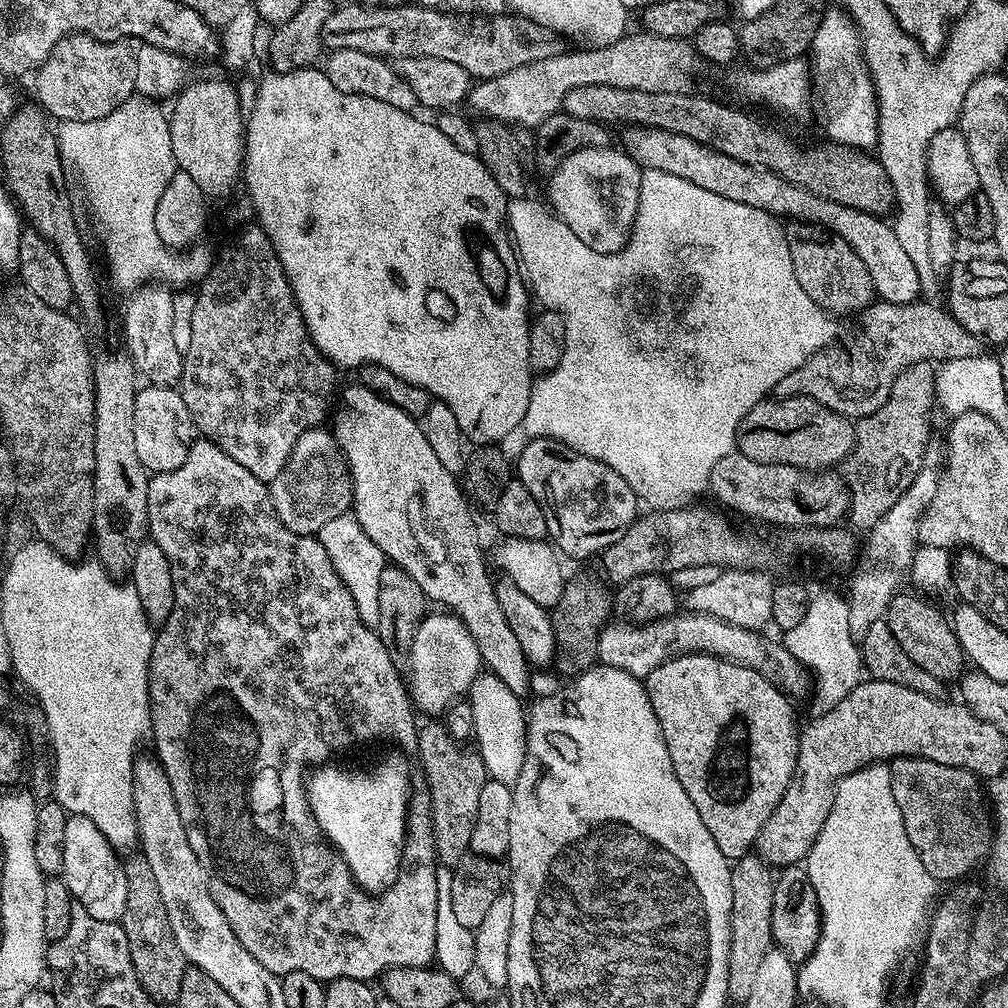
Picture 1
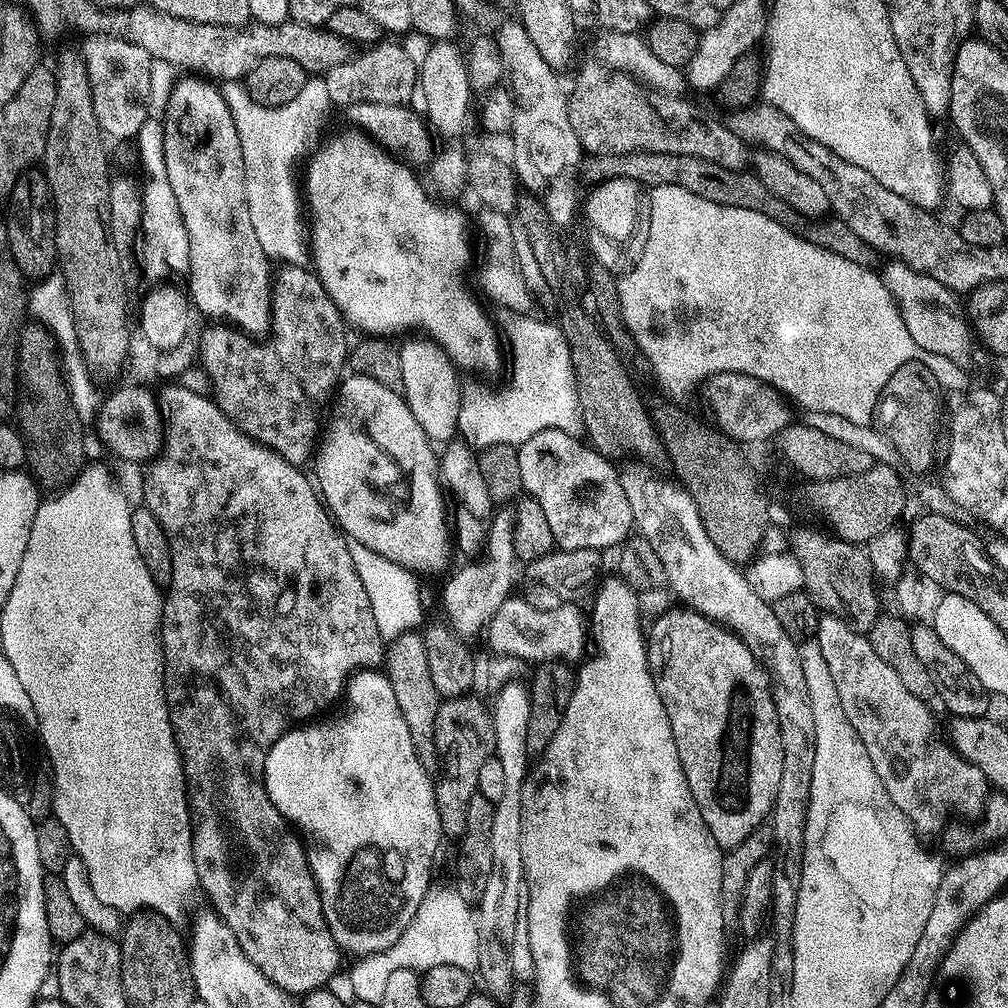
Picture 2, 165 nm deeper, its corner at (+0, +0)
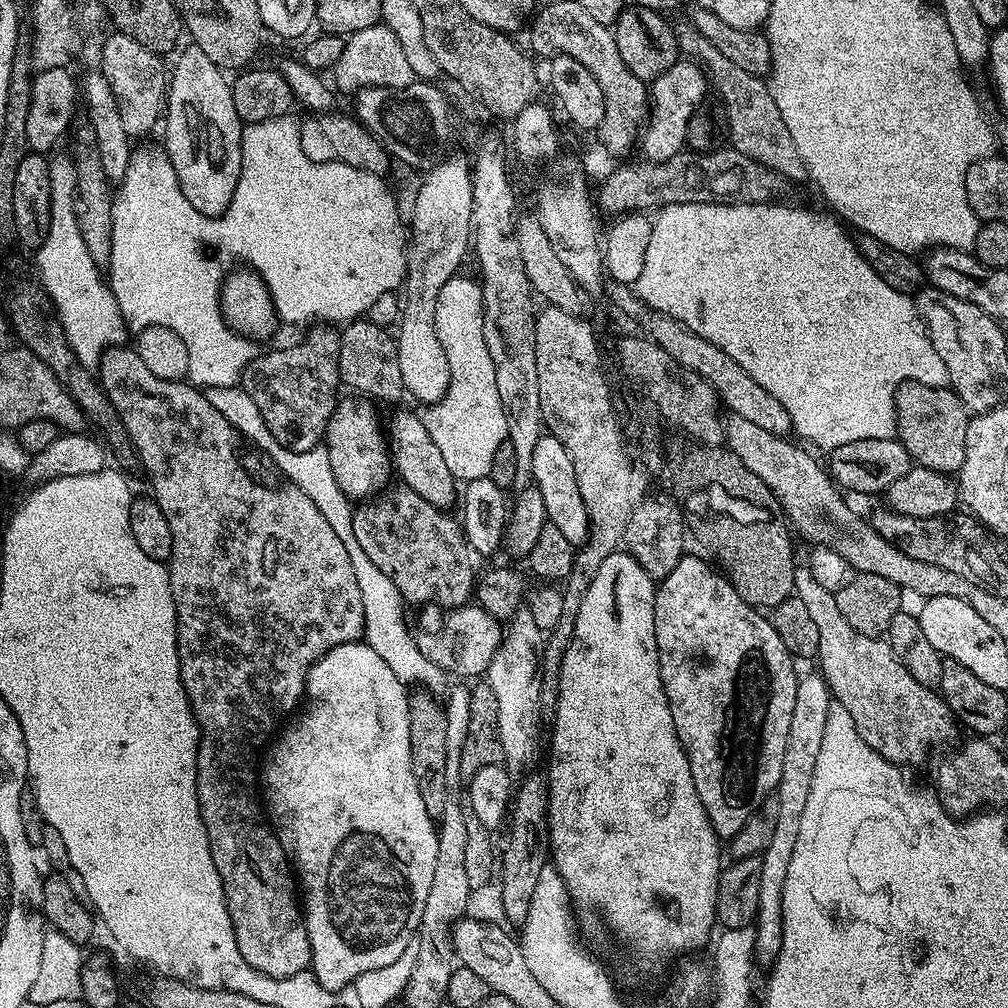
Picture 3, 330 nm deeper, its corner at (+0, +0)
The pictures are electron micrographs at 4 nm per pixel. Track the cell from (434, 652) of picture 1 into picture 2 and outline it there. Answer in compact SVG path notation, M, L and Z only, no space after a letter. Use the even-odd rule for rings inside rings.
M497 511L491 517L487 529L488 543L483 558L465 563L468 565L458 569L444 584L444 612L448 615L446 624L461 638L476 636L479 632L481 635L494 614L498 614L498 606L502 606L502 602L506 602L513 595L512 579L516 576L518 561L514 554L512 512Z

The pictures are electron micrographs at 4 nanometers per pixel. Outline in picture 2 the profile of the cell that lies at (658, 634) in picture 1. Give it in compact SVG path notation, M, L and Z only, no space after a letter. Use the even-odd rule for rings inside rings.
M509 598L498 606L498 614L488 623L486 637L492 643L495 653L517 658L521 661L545 660L571 661L571 656L585 655L584 632L586 636L586 616L580 613L581 605L576 602L561 602L554 610L538 610L531 599Z

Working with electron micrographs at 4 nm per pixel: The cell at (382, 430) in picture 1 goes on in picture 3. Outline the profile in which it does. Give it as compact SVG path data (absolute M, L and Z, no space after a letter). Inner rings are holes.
M350 397L350 398L348 398L346 400L341 399L337 403L335 410L332 412L331 417L327 422L327 430L325 432L324 447L327 450L327 458L329 458L329 464L330 464L330 468L331 468L332 477L335 478L335 482L336 482L340 492L342 492L342 494L346 495L346 496L350 496L350 494L352 494L352 493L356 496L362 496L366 492L372 491L374 486L382 485L383 482L387 480L388 476L391 477L392 468L390 465L390 458L388 455L386 442L384 439L384 434L383 434L381 425L380 425L380 428L378 426L378 420L376 418L376 414L375 414L373 408L372 408L374 406L369 401L361 400L361 399L353 398L353 397Z

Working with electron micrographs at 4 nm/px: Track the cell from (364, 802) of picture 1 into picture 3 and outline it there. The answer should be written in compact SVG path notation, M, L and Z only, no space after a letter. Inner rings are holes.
M366 642L340 644L339 647L330 649L308 672L308 709L299 713L300 721L293 728L285 727L279 733L280 741L271 745L272 757L268 760L268 769L265 772L263 769L262 772L262 800L266 805L266 815L276 837L280 839L280 845L294 865L294 872L302 889L302 915L312 947L310 972L320 987L329 990L346 986L348 988L367 971L393 967L392 963L407 950L408 943L411 945L417 935L423 906L430 891L430 882L433 881L435 855L438 853L438 828L419 796L418 783L415 782L414 771L411 770L408 714L410 698L404 691L404 681L397 678L394 670L390 670L390 666L386 666L386 662L382 662L382 658L378 658L378 654L374 654L374 650Z

